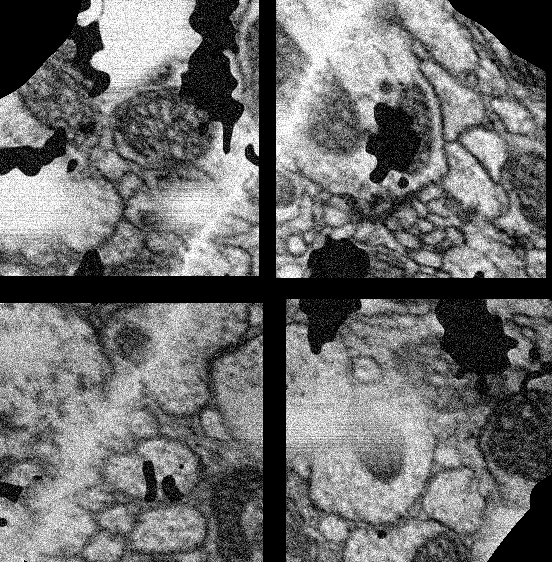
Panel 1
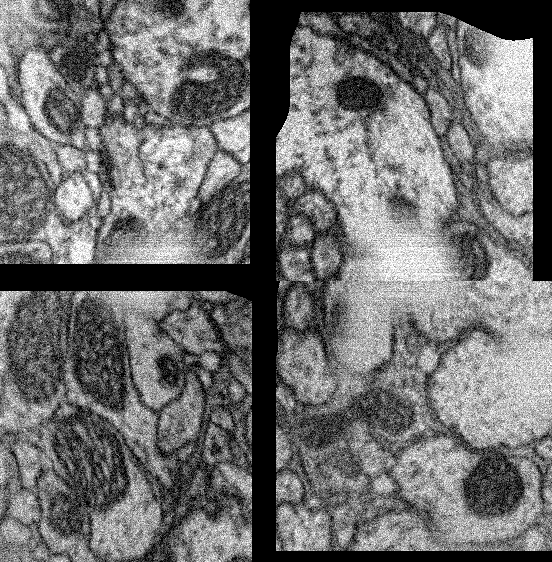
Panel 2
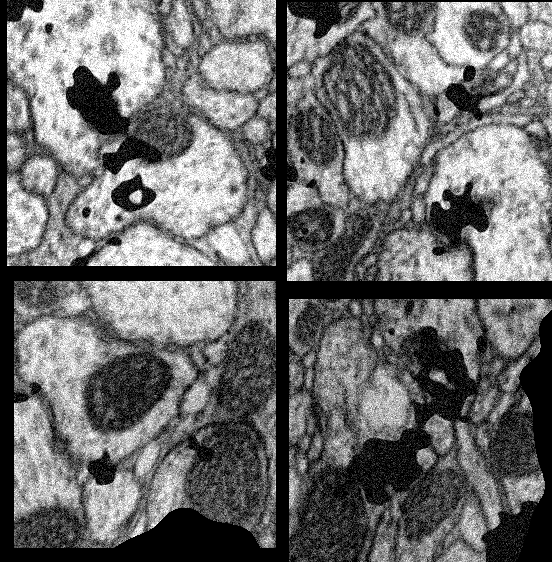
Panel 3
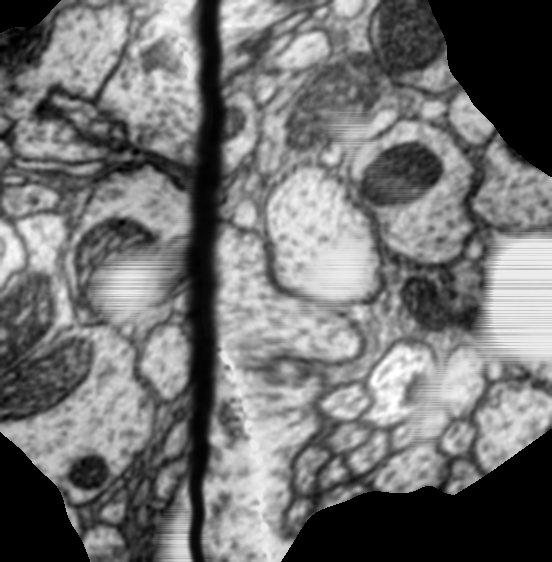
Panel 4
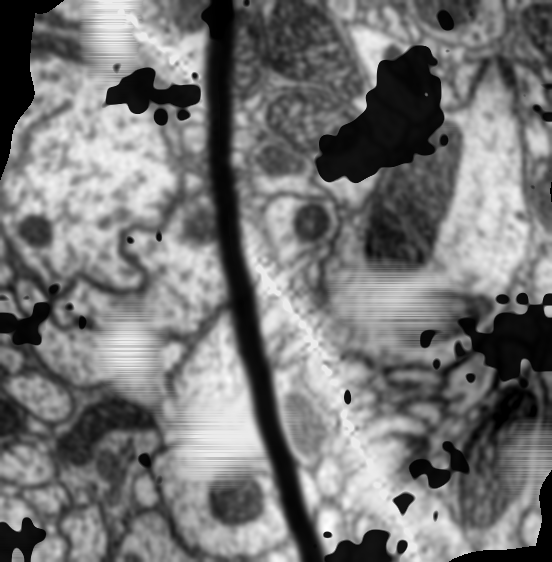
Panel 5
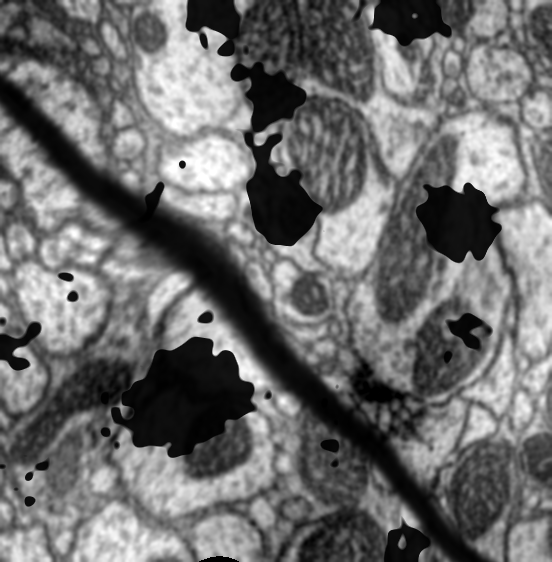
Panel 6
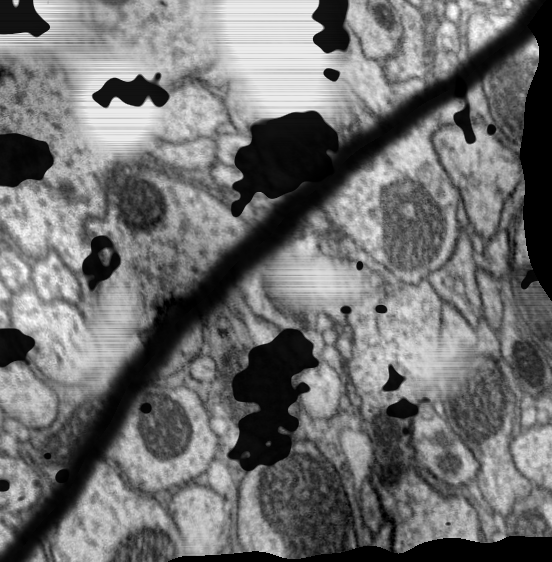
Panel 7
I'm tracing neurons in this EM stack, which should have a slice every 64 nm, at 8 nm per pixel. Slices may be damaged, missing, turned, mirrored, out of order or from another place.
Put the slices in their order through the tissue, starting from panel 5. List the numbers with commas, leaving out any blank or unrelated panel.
5, 1, 6, 7, 2, 4, 3

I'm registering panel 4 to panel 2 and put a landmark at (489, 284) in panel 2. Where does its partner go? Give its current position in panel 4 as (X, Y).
(228, 294)

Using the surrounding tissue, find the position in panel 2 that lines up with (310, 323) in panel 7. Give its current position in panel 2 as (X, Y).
(79, 150)

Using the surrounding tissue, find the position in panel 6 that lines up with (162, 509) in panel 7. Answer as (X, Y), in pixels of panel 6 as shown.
(177, 536)

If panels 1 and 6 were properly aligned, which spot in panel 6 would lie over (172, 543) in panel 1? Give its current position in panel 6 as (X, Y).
(7, 390)

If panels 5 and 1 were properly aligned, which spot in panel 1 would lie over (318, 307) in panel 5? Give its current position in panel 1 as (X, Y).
(349, 207)

